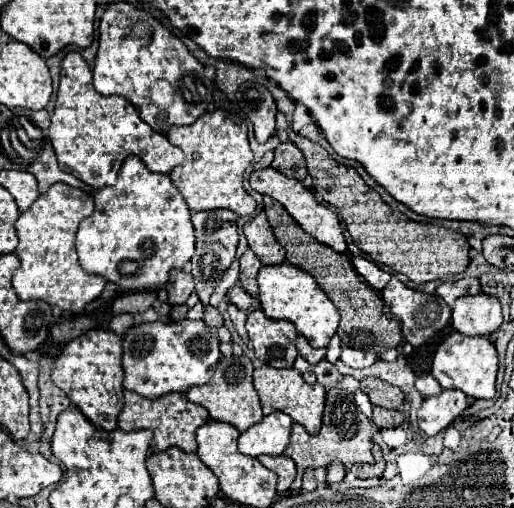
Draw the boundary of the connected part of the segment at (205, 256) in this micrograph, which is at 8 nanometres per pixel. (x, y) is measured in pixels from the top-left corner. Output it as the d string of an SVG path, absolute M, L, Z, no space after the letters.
M214 209L214 211L200 211L192 213L192 223L196 231L196 253L192 257L192 275L196 281L196 293L204 305L208 305L208 299L214 291L214 287L220 283L224 271L230 267L230 263L236 257L236 245L238 245L238 231L236 231L236 215L228 209Z

